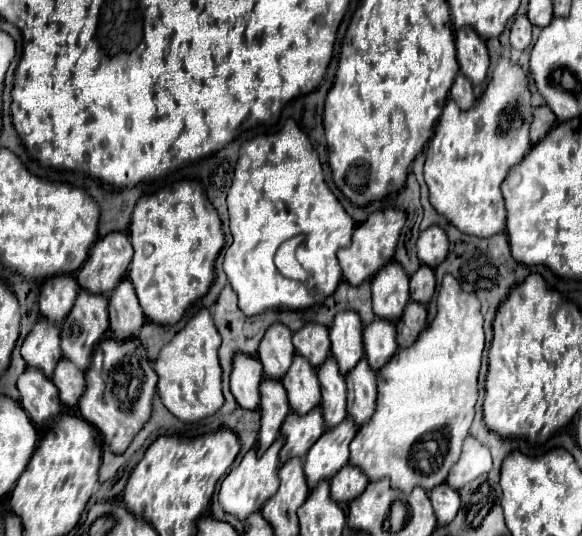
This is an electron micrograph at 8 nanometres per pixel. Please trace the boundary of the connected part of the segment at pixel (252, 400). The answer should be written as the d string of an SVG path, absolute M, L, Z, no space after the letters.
M236 354L232 358L232 374L230 374L230 390L240 408L254 410L260 404L258 384L262 382L262 364L258 358L250 354Z

